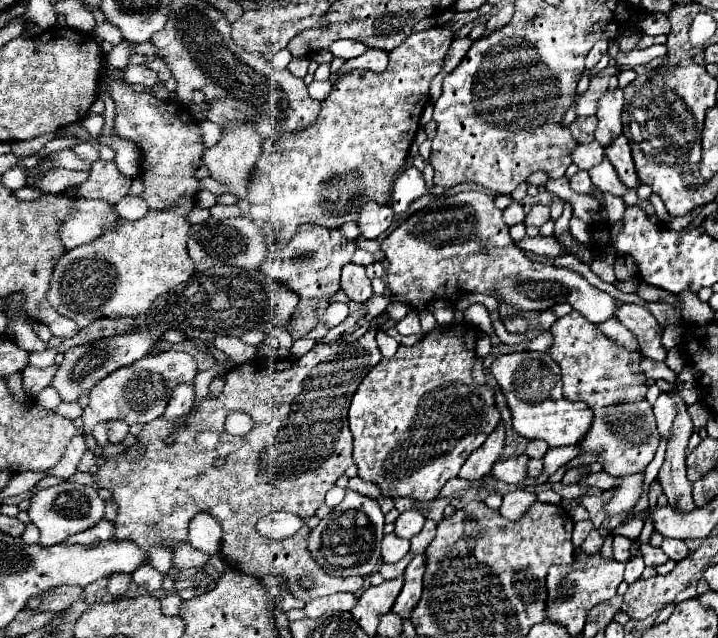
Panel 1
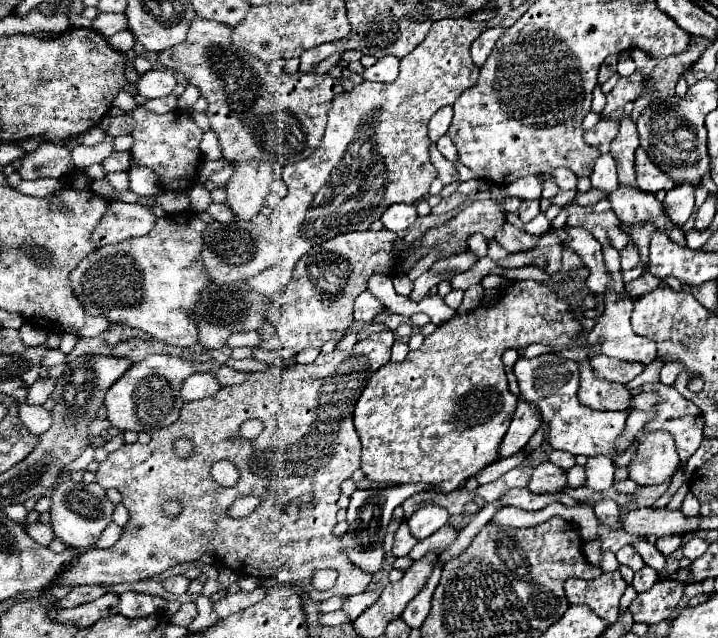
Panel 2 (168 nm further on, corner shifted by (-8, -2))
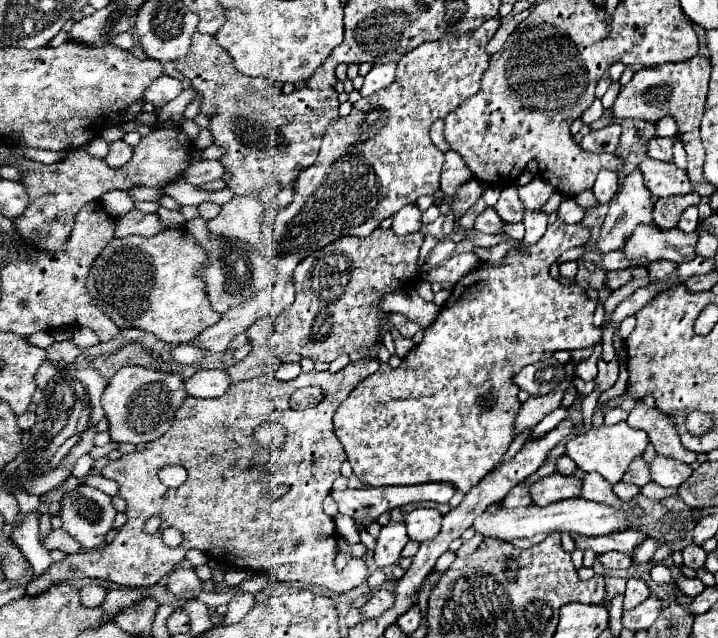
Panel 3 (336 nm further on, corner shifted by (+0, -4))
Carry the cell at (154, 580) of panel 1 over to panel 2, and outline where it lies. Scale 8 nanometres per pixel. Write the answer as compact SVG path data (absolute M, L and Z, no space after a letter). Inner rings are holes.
M176 575L176 577L168 577L168 579L164 579L164 587L166 587L166 591L170 591L170 593L174 593L174 595L182 595L182 593L186 593L190 583L192 583L192 581L190 581L188 577L184 577L184 575Z

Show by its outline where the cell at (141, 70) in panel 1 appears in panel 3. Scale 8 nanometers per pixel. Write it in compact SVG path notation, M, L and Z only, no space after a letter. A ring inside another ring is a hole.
M160 75L150 87L144 91L144 101L152 103L154 107L164 107L168 101L176 99L182 93L182 83L168 75Z

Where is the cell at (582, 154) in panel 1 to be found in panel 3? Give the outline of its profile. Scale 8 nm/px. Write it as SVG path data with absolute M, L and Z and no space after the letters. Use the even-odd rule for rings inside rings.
M602 169L594 181L592 191L598 203L608 203L614 197L614 191L618 191L618 175L610 169Z

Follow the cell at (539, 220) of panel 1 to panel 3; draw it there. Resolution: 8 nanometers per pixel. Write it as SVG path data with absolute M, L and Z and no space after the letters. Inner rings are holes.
M566 197L558 209L558 217L566 223L580 223L584 217L584 209L580 205L576 205L576 201L572 197Z

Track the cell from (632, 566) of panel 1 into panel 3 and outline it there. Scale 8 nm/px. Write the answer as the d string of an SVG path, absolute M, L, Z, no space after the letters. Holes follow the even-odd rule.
M630 577L628 583L626 583L626 591L624 591L624 609L636 607L636 605L642 603L648 595L650 595L650 589L648 589L648 585L644 583L644 579Z

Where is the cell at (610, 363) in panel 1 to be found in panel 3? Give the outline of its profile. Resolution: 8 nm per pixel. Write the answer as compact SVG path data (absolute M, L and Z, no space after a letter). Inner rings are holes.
M656 455L656 459L648 463L648 467L652 483L660 487L678 487L692 473L692 469L686 463L678 463L676 459L668 459L664 455Z

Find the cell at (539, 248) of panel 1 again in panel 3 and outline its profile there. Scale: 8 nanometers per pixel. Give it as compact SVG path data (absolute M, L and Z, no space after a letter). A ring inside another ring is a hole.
M488 207L484 213L480 213L480 215L476 217L474 229L476 229L476 231L480 231L480 233L496 235L496 233L502 233L504 225L506 225L506 223L500 219L500 215L497 214L495 209Z

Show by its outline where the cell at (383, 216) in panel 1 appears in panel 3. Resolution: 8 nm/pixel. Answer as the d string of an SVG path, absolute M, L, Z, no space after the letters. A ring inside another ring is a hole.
M406 205L392 215L392 231L398 235L408 235L418 231L422 225L422 213L416 205Z

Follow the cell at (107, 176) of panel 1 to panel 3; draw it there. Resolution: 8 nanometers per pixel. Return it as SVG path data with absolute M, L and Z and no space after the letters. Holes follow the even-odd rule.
M114 141L114 143L110 143L110 151L104 157L104 161L108 167L118 169L118 167L126 165L130 161L130 157L132 157L132 147L126 145L124 141Z

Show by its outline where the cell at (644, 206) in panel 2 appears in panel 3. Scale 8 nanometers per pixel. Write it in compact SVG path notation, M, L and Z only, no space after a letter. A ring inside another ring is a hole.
M654 223L638 225L634 233L626 239L622 253L634 265L642 265L644 261L652 263L658 259L684 263L696 257L694 251L696 241L698 241L698 233L684 233L678 227L660 229Z

